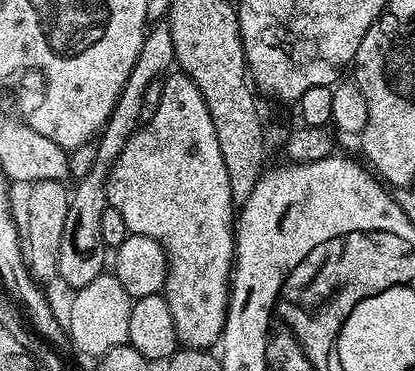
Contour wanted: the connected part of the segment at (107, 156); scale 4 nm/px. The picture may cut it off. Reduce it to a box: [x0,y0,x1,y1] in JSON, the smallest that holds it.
[57,22,175,290]

